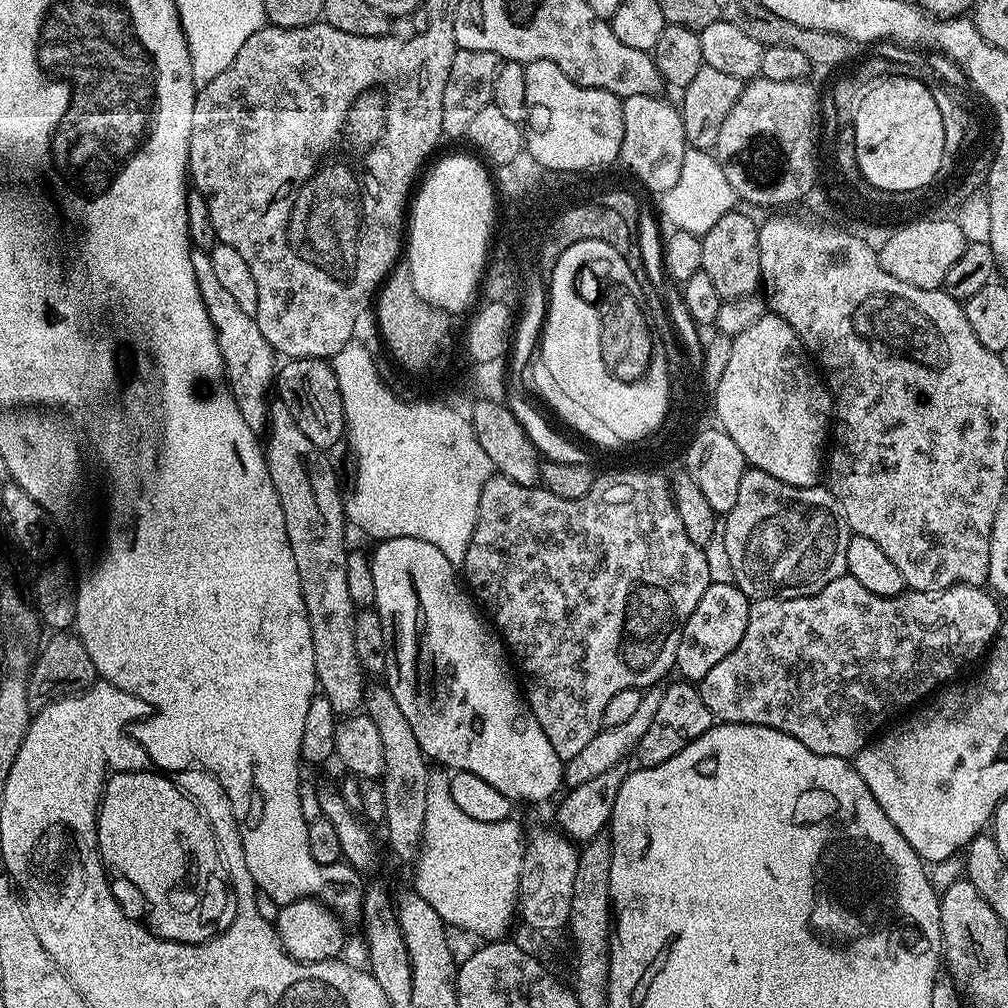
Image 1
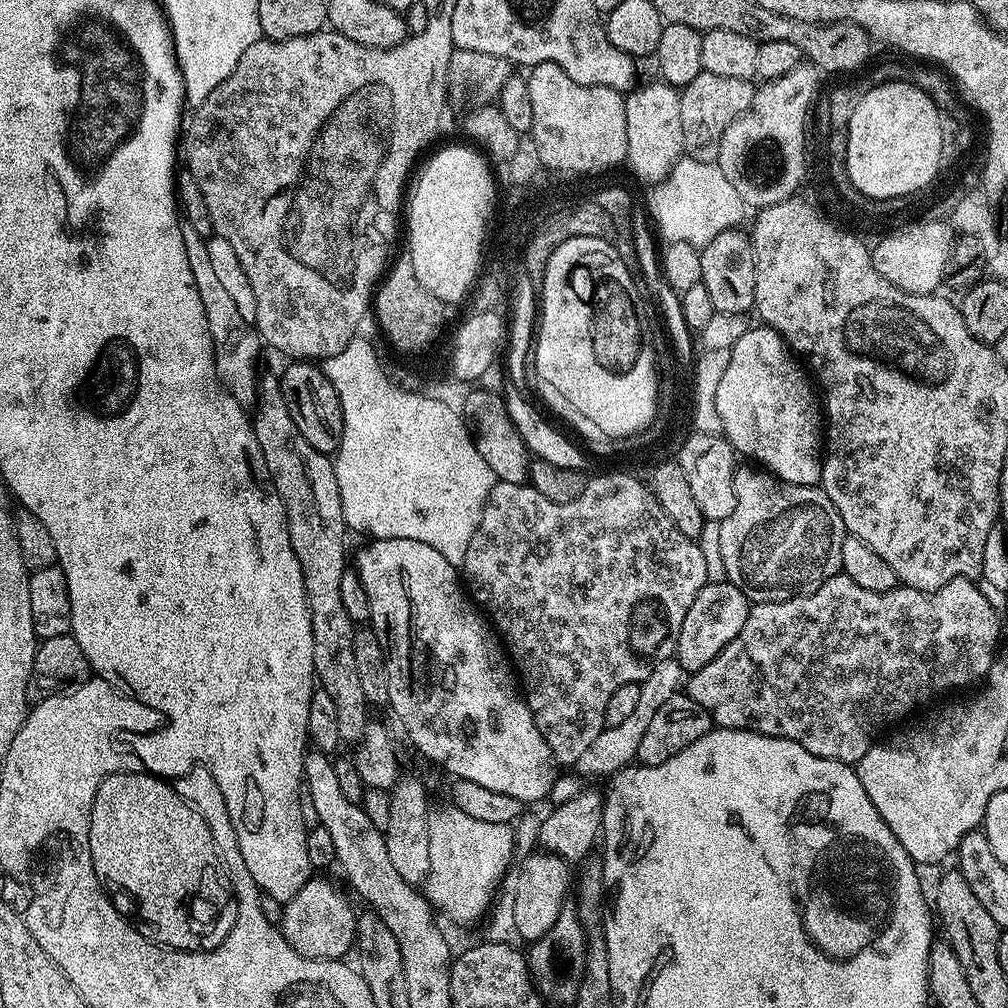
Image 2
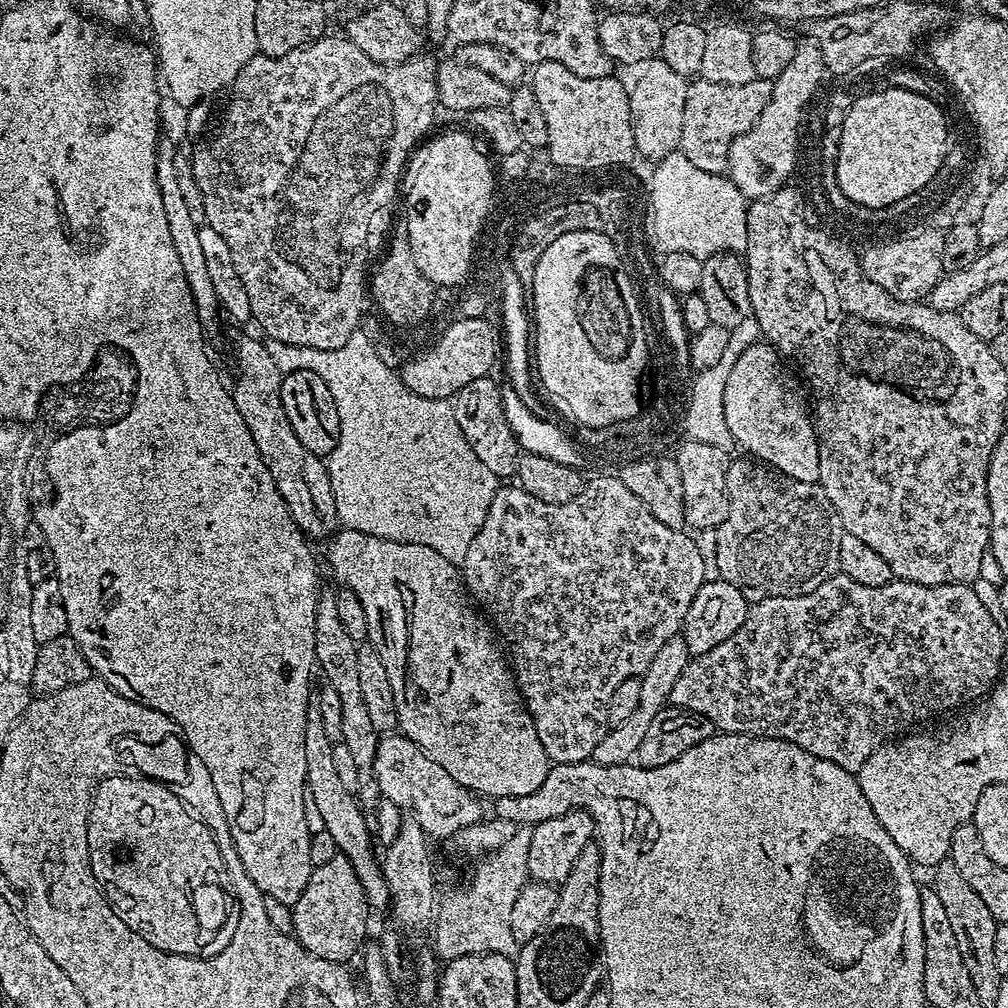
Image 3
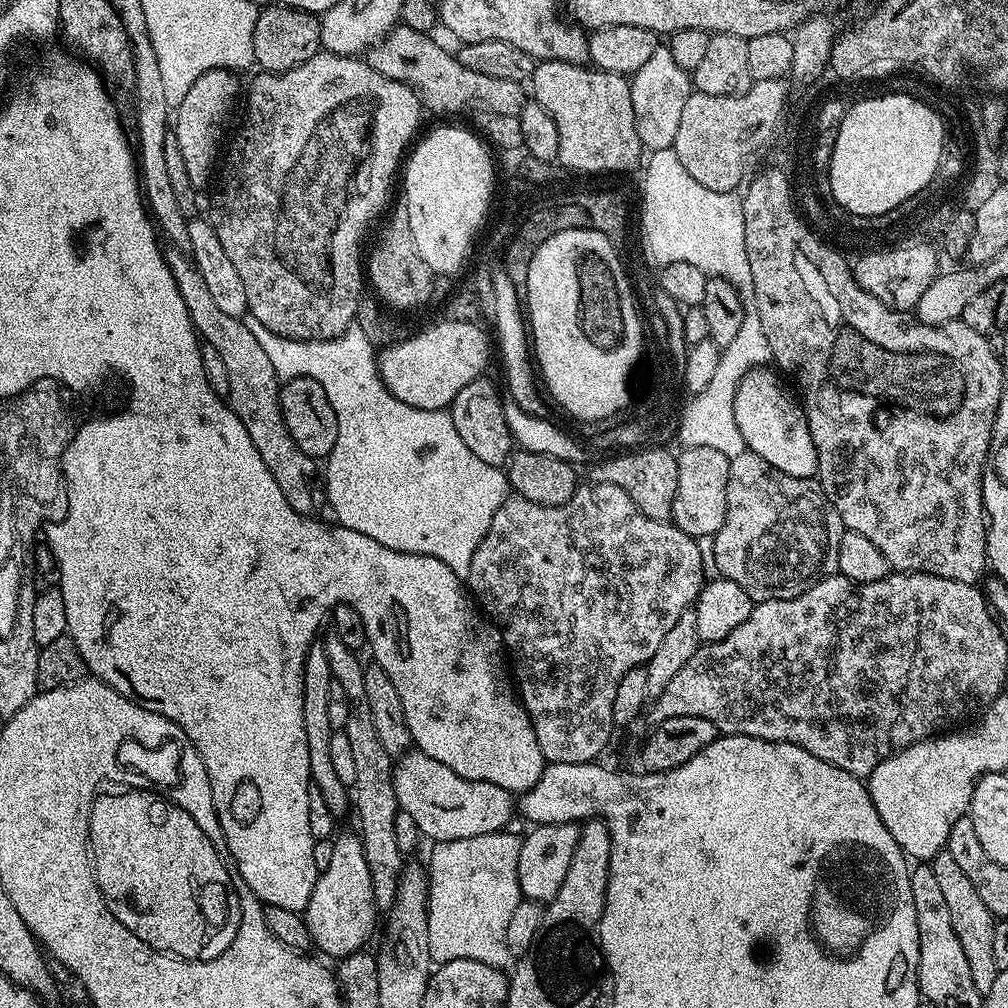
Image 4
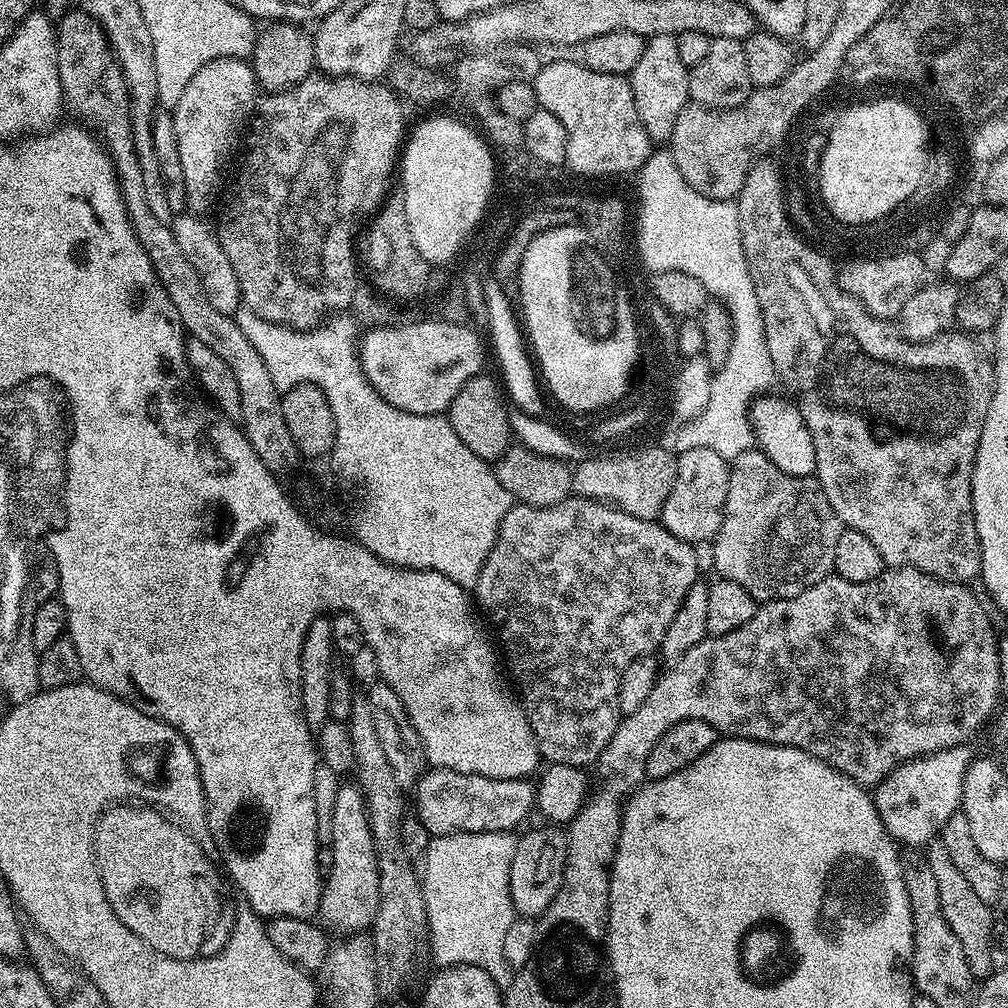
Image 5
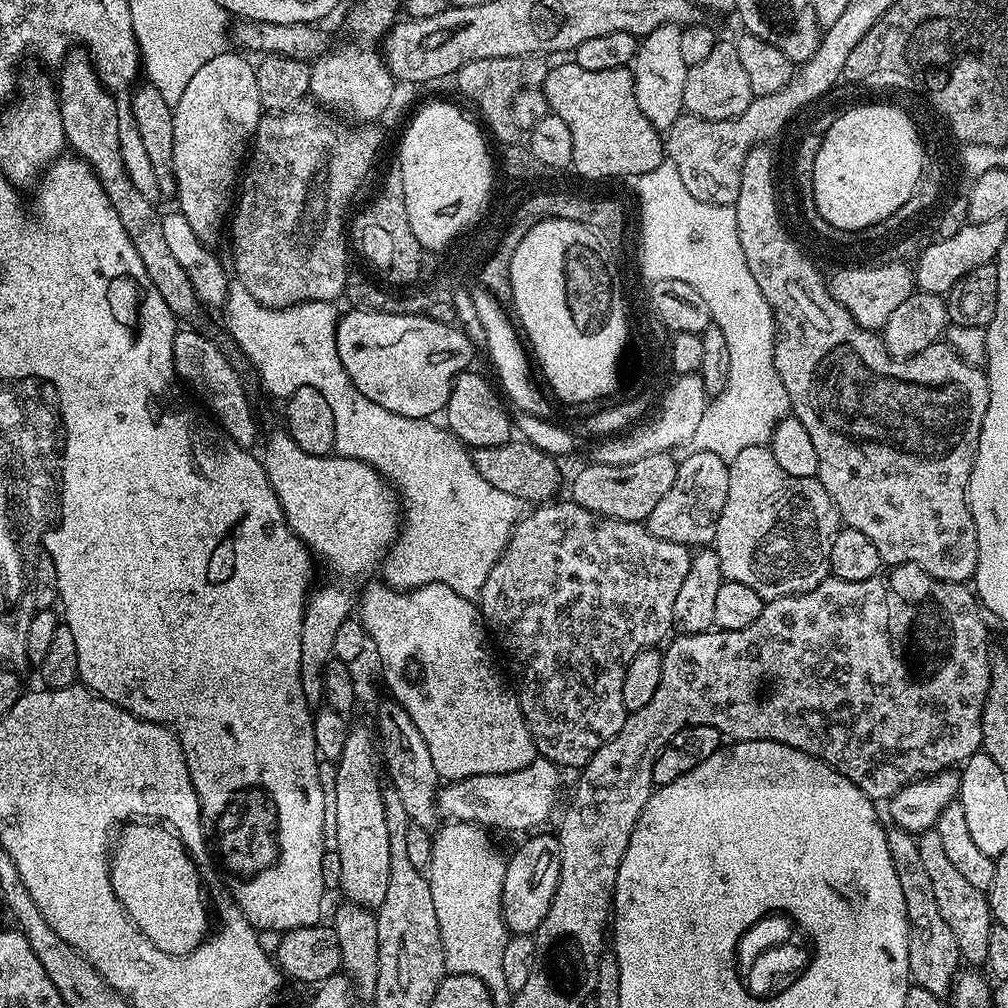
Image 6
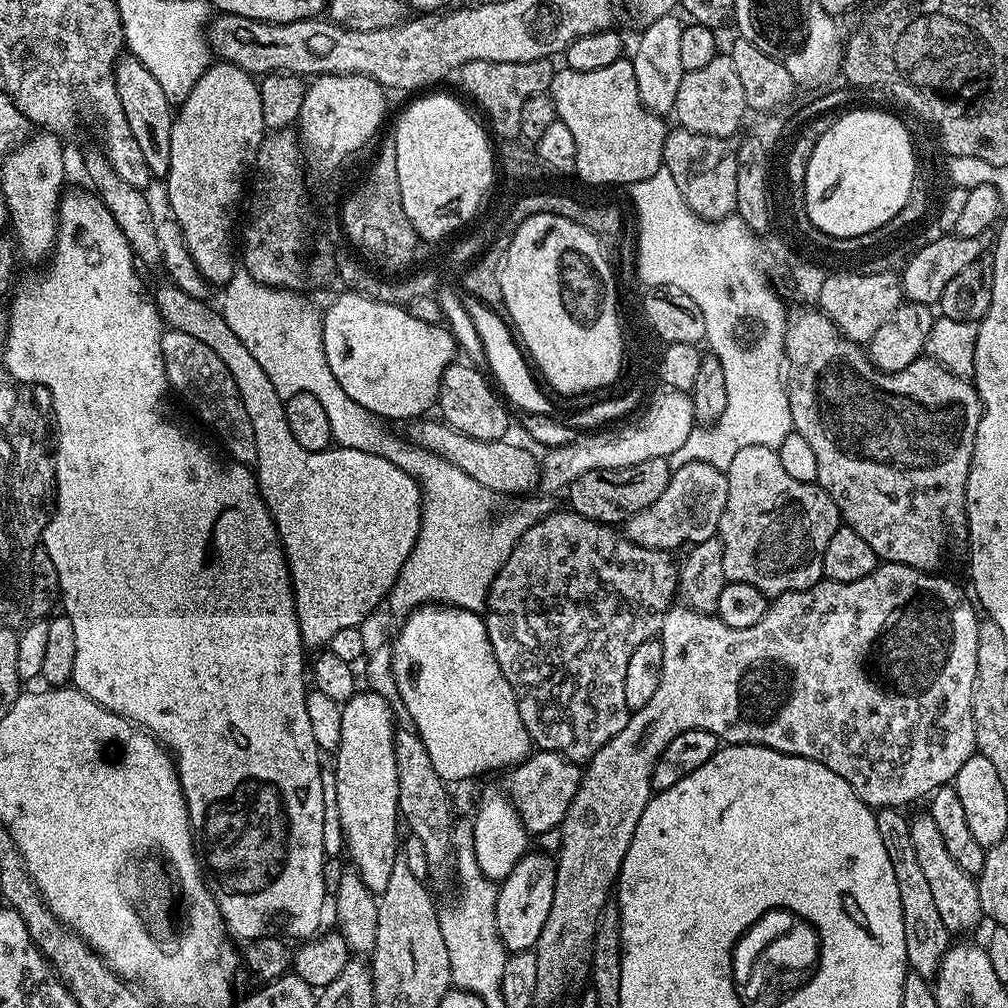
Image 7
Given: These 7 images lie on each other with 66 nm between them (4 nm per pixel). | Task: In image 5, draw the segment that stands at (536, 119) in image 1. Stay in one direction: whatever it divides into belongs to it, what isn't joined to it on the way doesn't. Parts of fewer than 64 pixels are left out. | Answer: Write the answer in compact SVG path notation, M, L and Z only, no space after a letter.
M552 60L541 63L538 74L530 81L533 90L536 91L536 103L539 107L550 110L550 114L554 114L554 118L558 118L558 122L562 122L562 127L566 130L566 164L572 167L580 176L602 176L598 178L608 178L604 176L624 176L627 172L632 174L639 173L640 167L646 162L646 158L652 155L654 151L654 141L646 134L646 130L642 126L642 122L638 118L638 110L634 106L634 94L632 93L632 85L628 76L615 76L614 74L598 74L598 70L590 70L583 62L576 64L572 60Z

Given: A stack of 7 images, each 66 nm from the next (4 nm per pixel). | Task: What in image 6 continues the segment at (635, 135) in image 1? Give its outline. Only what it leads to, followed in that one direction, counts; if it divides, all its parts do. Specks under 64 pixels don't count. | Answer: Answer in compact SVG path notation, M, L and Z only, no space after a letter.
M667 24L658 26L658 30L650 30L650 34L643 36L637 43L636 57L630 65L638 110L646 114L646 122L650 122L650 126L654 126L661 134L667 133L668 128L674 126L676 119L684 112L682 86L686 86L689 68L682 58L680 30L679 24Z

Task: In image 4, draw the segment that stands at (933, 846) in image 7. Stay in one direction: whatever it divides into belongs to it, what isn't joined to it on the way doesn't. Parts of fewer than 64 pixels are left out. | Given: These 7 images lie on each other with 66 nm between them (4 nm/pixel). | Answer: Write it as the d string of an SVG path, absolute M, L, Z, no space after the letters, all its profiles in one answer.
M947 850L933 856L930 863L950 910L950 919L954 921L954 934L958 934L958 942L962 942L962 951L966 954L966 963L970 965L974 986L978 986L981 994L986 994L990 986L994 986L997 974L994 966L994 926L997 917L986 910L982 898L978 898L973 884L970 883L970 878L966 878L966 873L954 863L953 856Z

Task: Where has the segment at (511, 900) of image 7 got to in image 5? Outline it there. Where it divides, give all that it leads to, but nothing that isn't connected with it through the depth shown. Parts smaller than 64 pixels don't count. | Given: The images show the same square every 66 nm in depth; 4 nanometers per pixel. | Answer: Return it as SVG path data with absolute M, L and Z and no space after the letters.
M554 826L544 827L548 828L532 828L517 839L514 862L510 862L510 898L513 909L524 918L543 916L550 902L554 902L564 877L567 835L561 829L559 832L556 828L550 828Z

